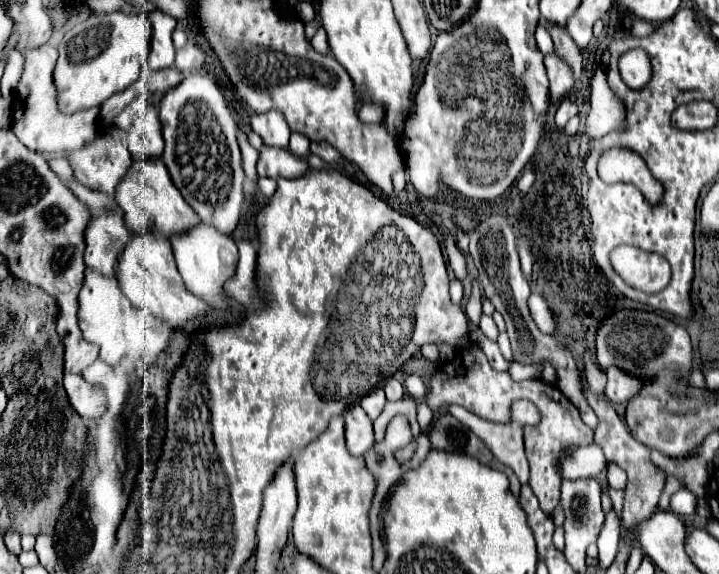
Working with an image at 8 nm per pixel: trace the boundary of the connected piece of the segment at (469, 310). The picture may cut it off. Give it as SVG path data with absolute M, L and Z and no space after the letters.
M477 279L471 281L471 295L466 305L466 314L470 321L476 326L479 324L482 315L482 291Z

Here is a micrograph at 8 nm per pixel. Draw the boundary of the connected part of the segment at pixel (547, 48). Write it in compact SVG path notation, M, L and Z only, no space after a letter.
M539 25L539 27L537 27L535 37L537 37L537 45L539 45L539 49L541 49L541 53L543 53L543 55L553 51L553 41L551 41L551 35L549 35L549 31L547 31L543 25Z

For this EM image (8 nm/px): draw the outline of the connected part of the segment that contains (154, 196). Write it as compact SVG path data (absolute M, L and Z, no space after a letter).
M161 157L151 161L147 159L133 161L131 167L127 169L127 175L119 181L119 187L115 189L115 201L123 209L125 223L131 231L159 229L165 237L171 237L199 223L199 215L195 215L195 211L187 207L183 195L175 191L175 185L171 183L171 175L167 175L167 167L163 167Z

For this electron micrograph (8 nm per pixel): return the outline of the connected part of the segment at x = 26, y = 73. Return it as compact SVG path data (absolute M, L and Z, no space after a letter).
M41 45L33 49L23 49L21 55L25 63L17 83L17 95L13 101L13 117L11 117L11 131L15 133L15 137L27 149L41 153L63 153L69 149L79 149L85 143L93 141L93 137L97 135L97 125L95 125L97 109L87 109L73 115L63 115L57 111L55 87L51 77L57 61L57 49L51 45Z

